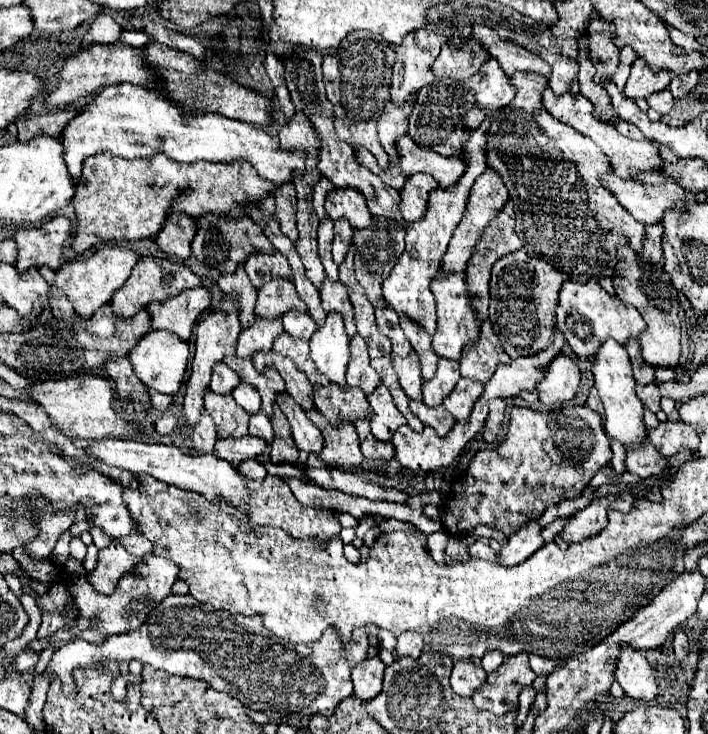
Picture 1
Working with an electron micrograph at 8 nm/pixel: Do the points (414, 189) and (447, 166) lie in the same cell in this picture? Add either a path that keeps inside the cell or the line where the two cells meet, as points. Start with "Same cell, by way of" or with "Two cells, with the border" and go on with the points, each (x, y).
Two cells, with the border (400, 192), (407, 179), (410, 179), (411, 175), (416, 175), (417, 173), (432, 175), (438, 183), (438, 188)

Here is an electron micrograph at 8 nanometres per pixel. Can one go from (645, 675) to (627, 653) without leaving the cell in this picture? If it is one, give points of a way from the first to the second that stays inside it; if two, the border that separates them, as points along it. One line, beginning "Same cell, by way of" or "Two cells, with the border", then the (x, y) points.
Same cell, by way of (637, 673), (629, 665)

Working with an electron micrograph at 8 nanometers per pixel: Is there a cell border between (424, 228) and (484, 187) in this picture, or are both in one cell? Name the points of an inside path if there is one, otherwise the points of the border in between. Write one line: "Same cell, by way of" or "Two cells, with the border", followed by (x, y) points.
Two cells, with the border (441, 269), (443, 257), (447, 253), (453, 233), (459, 221), (463, 218), (471, 187), (479, 178), (479, 175), (482, 175), (483, 171), (488, 168)

